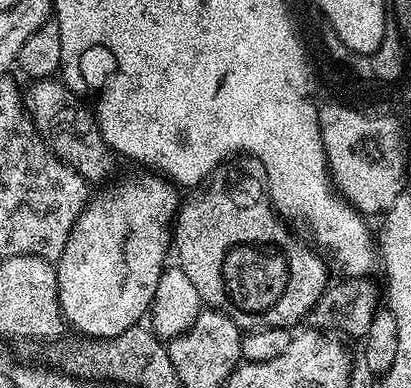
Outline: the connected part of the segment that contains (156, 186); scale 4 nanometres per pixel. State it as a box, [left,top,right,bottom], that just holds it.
[55,174,181,340]

